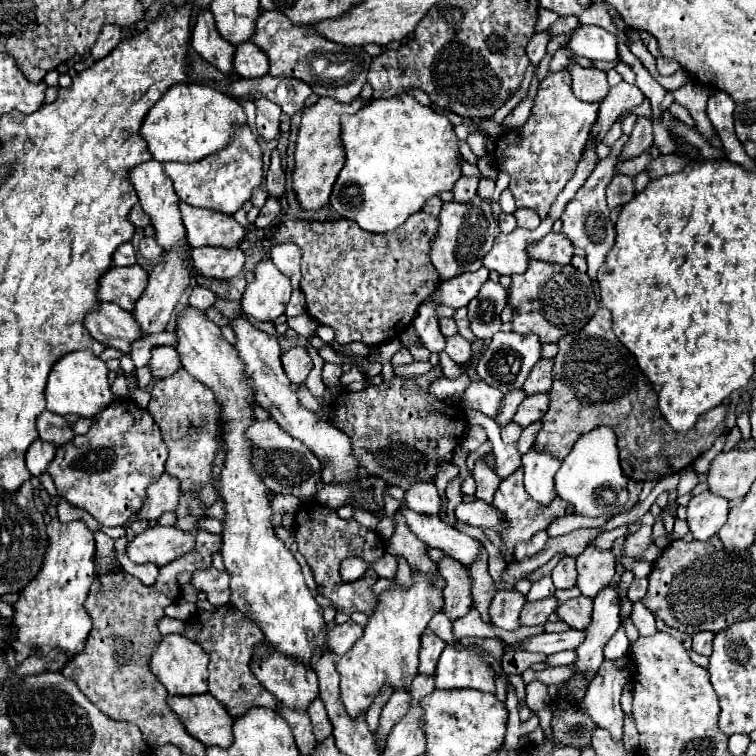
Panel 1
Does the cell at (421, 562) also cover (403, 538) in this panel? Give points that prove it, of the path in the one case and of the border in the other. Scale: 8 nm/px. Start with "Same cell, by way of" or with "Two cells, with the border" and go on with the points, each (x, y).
Same cell, by way of (414, 549)

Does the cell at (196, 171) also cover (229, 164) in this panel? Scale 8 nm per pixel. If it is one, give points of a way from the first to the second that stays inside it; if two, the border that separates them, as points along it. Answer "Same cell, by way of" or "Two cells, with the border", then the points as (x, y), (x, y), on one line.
Same cell, by way of (216, 185)

